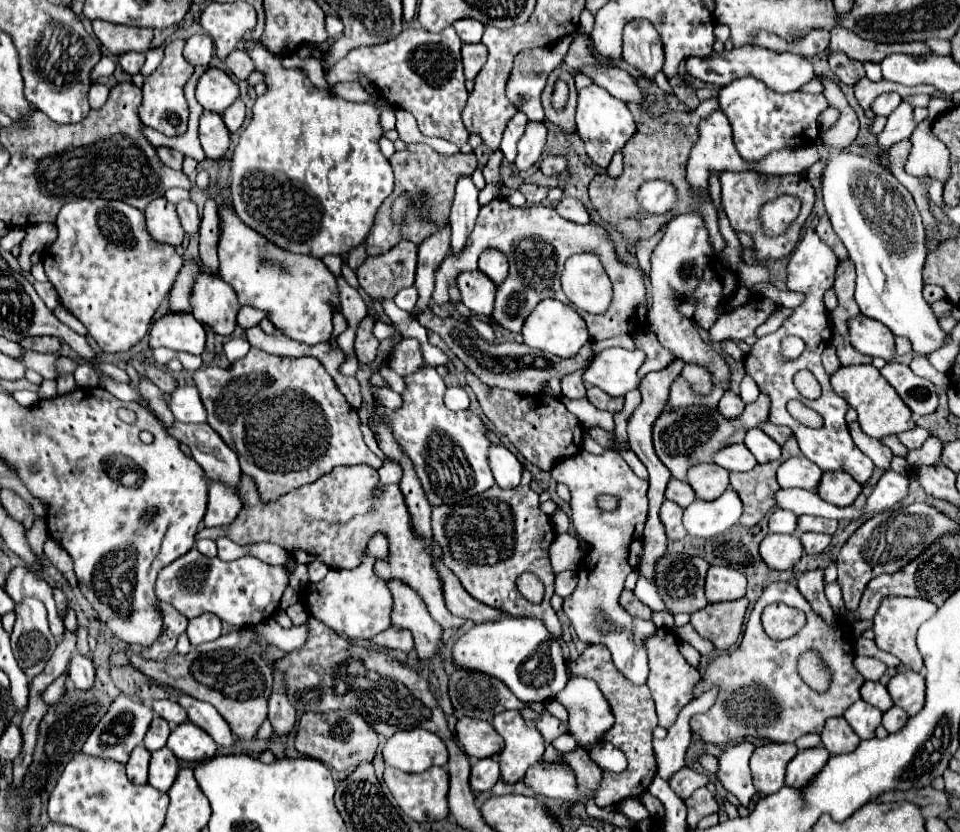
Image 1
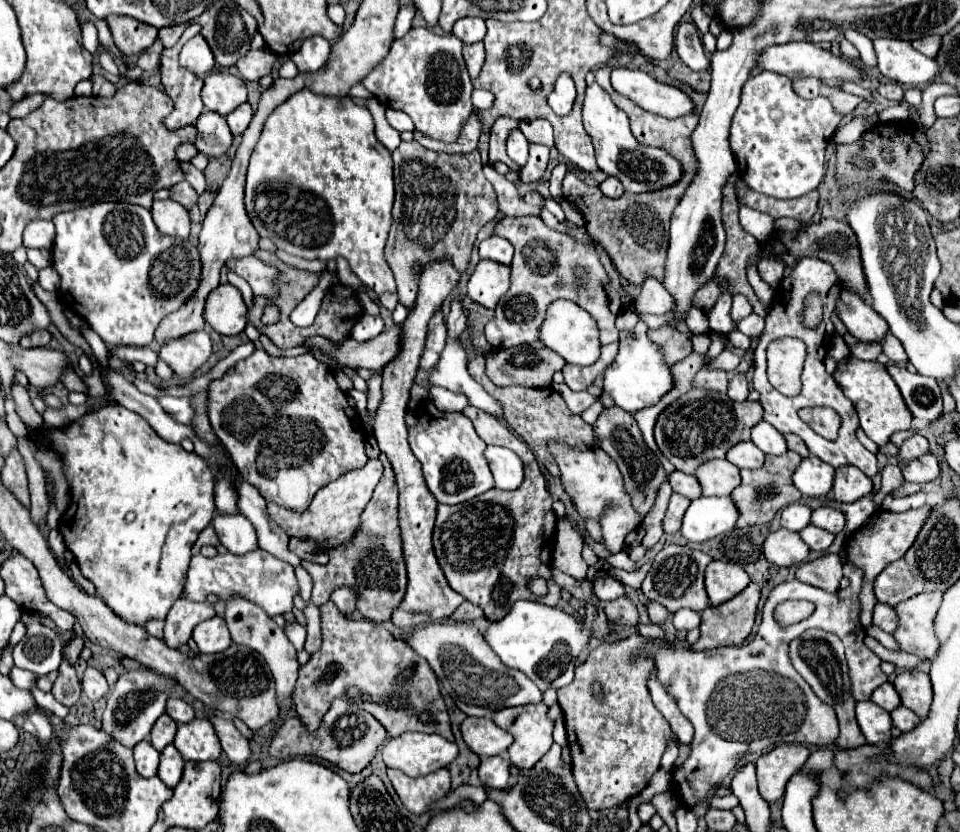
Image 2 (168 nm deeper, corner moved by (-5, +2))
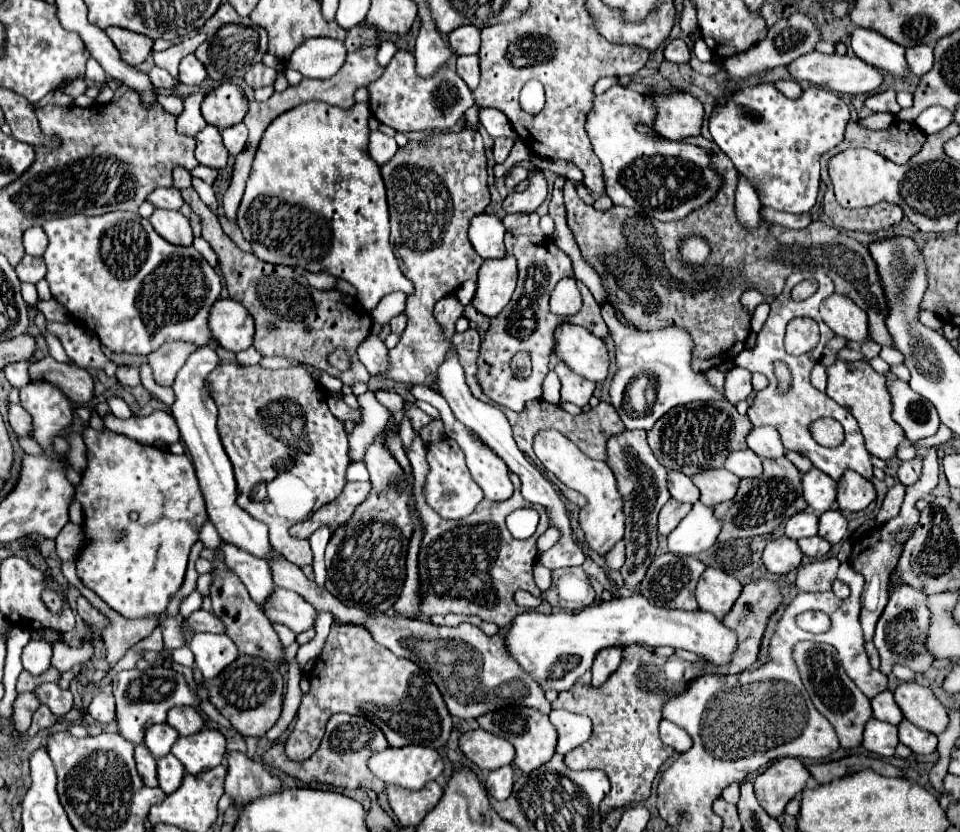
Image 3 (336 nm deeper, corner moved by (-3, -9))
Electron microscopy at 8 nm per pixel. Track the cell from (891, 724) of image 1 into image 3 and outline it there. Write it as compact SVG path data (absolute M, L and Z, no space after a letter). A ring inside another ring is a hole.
M904 719L904 721L898 725L898 735L900 735L900 743L904 743L906 747L910 747L912 753L930 755L930 753L936 751L936 745L938 745L936 735L918 729L918 727L916 727L914 723L910 723L908 719Z

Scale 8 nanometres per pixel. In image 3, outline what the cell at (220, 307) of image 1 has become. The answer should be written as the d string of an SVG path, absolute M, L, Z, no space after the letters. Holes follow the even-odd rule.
M218 299L210 311L212 337L228 351L244 351L254 339L254 319L234 299Z

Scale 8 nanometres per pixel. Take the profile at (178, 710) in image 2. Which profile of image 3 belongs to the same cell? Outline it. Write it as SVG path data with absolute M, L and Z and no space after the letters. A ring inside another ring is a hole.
M172 707L166 719L180 735L194 735L204 729L204 719L196 707Z

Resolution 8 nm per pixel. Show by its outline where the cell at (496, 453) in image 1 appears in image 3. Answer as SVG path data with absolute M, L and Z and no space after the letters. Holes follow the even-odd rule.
M423 385L412 386L410 392L416 400L428 401L430 405L434 405L434 407L440 411L440 419L442 419L442 423L444 423L444 427L446 427L446 435L448 435L450 439L454 439L454 441L460 445L460 449L464 451L464 455L466 455L466 465L468 465L468 469L470 469L470 475L472 475L472 479L478 483L478 487L484 491L484 497L490 499L490 501L506 501L506 499L512 495L512 483L510 483L510 477L508 477L508 467L506 467L506 463L504 463L492 449L488 449L486 445L482 445L482 441L476 439L476 435L474 435L468 427L464 427L464 423L456 421L456 417L452 415L452 411L450 411L446 399L444 399L440 393L434 393L434 391L430 391L428 387L424 387Z

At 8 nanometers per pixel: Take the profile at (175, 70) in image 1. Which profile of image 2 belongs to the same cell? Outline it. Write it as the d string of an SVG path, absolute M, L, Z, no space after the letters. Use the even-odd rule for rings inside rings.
M190 24L176 46L164 48L160 60L161 84L164 92L172 98L174 110L162 120L166 128L178 130L196 122L196 118L204 112L204 104L200 98L202 80L190 70L179 64L179 54L182 46L200 32L198 24Z

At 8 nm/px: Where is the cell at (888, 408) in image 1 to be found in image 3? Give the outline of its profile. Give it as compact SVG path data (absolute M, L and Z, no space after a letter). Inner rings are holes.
M840 359L830 367L826 367L826 373L828 373L826 393L856 417L866 441L866 449L878 459L896 457L898 445L904 441L904 431L890 417L892 403L886 391L886 377L876 373L866 361L840 361Z

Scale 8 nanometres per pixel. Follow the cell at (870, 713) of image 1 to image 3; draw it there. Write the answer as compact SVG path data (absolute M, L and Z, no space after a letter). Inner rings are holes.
M870 719L866 723L862 745L880 757L892 757L898 745L898 727L878 719Z

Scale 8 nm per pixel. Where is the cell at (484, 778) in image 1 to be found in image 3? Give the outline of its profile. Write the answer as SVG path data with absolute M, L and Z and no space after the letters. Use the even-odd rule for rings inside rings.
M504 765L500 769L490 771L490 775L486 779L486 785L488 785L488 793L494 799L508 799L508 795L512 793L512 785L514 785L512 765Z

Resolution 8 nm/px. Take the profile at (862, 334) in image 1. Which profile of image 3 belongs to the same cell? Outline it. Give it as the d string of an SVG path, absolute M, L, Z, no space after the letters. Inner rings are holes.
M830 295L820 303L820 315L822 321L840 337L848 341L866 341L870 337L868 333L868 319L866 313L848 297L844 295Z

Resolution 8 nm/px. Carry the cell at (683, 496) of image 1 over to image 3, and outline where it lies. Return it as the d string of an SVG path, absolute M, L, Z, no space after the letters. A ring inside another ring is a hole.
M678 471L668 473L668 489L676 501L682 501L682 503L698 501L698 489L694 487L692 479L686 477L684 473L678 473Z

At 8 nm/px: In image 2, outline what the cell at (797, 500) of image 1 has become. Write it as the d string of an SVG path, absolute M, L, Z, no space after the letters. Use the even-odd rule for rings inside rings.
M820 496L818 500L822 502L822 506L838 508L838 510L846 516L846 528L844 528L844 532L846 532L848 536L850 536L850 534L854 534L856 530L860 530L862 526L866 526L866 524L870 522L872 514L880 510L880 506L872 500L872 496L860 498L858 502L852 502L852 504L836 502L832 496Z

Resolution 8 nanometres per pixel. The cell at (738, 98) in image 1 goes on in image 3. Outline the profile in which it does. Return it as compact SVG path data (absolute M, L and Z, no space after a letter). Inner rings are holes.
M760 83L714 107L708 121L712 141L750 179L764 207L808 213L820 191L820 157L842 143L848 119L848 105L824 87L808 85L798 99L788 99L772 83Z

